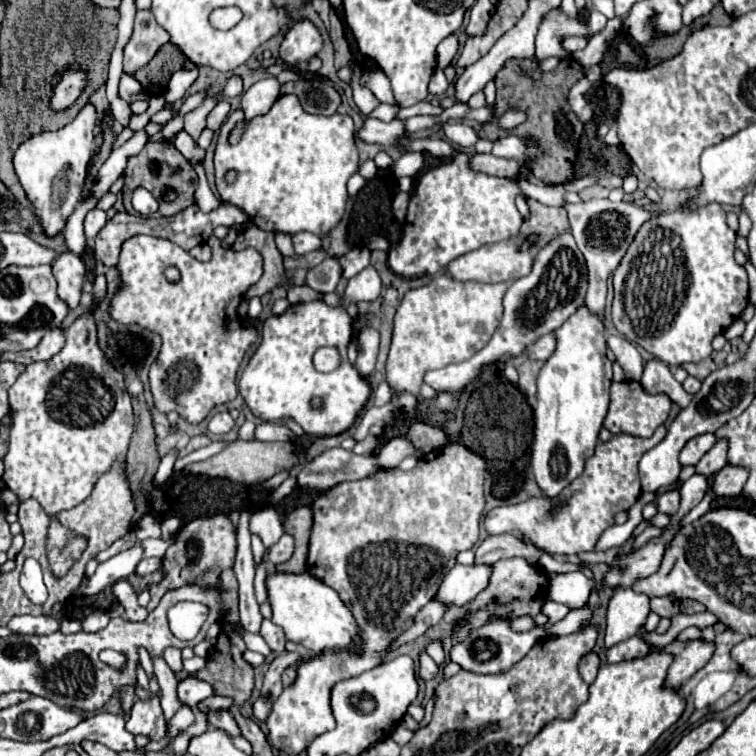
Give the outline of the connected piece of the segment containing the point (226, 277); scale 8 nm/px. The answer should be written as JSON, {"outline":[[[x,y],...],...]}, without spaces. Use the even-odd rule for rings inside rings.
{"outline":[[[214,236],[208,244],[212,248],[212,260],[200,262],[164,238],[130,238],[124,242],[118,262],[122,288],[110,304],[114,320],[138,324],[162,336],[162,350],[150,368],[150,388],[156,410],[176,410],[192,424],[202,422],[214,406],[238,396],[236,372],[256,340],[256,330],[244,328],[236,310],[246,290],[256,284],[264,272],[262,254],[258,250],[226,250]],[[168,266],[180,268],[182,278],[178,284],[170,284],[164,278]]]}

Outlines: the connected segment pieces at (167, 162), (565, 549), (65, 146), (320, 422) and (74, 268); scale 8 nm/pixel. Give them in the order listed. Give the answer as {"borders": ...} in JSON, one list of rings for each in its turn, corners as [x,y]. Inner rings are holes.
{"borders":[[[[164,140],[164,142],[150,142],[144,146],[144,150],[130,158],[128,160],[128,168],[124,170],[124,178],[126,178],[126,184],[124,184],[124,206],[130,214],[138,214],[134,212],[132,204],[130,204],[130,196],[132,196],[132,190],[138,188],[138,186],[144,186],[148,188],[160,202],[160,210],[154,214],[156,218],[160,216],[174,216],[178,214],[180,210],[188,208],[194,204],[194,192],[196,192],[196,186],[198,186],[198,176],[196,176],[196,170],[192,168],[192,164],[174,148],[174,144],[170,140]],[[172,166],[180,166],[182,172],[180,174],[172,174]]],[[[660,426],[650,438],[638,438],[630,434],[616,434],[610,442],[600,442],[596,454],[586,460],[582,476],[578,476],[560,496],[568,502],[558,514],[550,514],[556,500],[530,498],[520,504],[504,504],[490,510],[484,516],[484,528],[488,534],[516,534],[528,538],[548,554],[582,554],[592,552],[602,532],[614,526],[614,516],[634,506],[640,496],[638,462],[644,452],[654,448],[666,436],[666,428]]],[[[88,102],[70,124],[52,132],[34,134],[16,148],[14,156],[16,174],[30,202],[34,204],[34,212],[42,220],[44,232],[48,236],[54,236],[64,228],[64,220],[74,212],[76,204],[82,198],[86,166],[92,156],[96,120],[98,120],[96,106]]],[[[322,300],[316,302],[308,302],[308,304],[294,304],[290,306],[282,316],[270,316],[264,320],[262,324],[262,342],[258,344],[258,348],[254,350],[248,366],[242,372],[240,378],[240,394],[246,402],[246,406],[252,410],[254,416],[266,420],[266,422],[278,422],[282,418],[294,418],[306,434],[310,436],[336,436],[346,432],[358,412],[364,408],[368,396],[370,396],[370,384],[358,374],[358,370],[348,362],[346,356],[346,348],[352,340],[352,318],[348,316],[348,312],[344,308],[330,308],[328,304],[324,304]],[[322,346],[332,346],[340,352],[340,368],[322,374],[314,368],[312,364],[312,356],[318,348]],[[314,396],[320,396],[324,400],[324,408],[322,410],[314,410],[310,406],[310,400]]],[[[60,254],[56,262],[52,262],[52,274],[58,282],[58,296],[74,310],[80,302],[80,292],[86,278],[86,268],[80,256],[74,254]]]]}

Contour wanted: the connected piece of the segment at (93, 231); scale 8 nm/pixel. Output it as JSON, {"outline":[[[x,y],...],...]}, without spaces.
{"outline":[[[94,208],[94,210],[90,210],[86,214],[86,218],[84,218],[84,234],[86,234],[86,238],[88,238],[90,244],[92,244],[94,236],[102,230],[104,224],[106,224],[106,212]]]}

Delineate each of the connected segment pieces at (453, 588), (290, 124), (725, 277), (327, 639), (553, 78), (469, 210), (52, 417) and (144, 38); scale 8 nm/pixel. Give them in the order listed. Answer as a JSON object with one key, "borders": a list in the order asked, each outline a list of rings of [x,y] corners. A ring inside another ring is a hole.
{"borders":[[[[456,564],[444,574],[434,598],[446,606],[464,606],[472,598],[476,598],[476,594],[484,590],[484,586],[488,586],[490,572],[490,566]]],[[[280,96],[280,98],[274,102],[274,106],[272,106],[272,110],[270,110],[268,114],[256,116],[256,118],[252,118],[252,120],[248,122],[248,126],[246,126],[242,138],[238,140],[238,144],[230,144],[230,142],[228,142],[228,136],[230,136],[230,132],[234,130],[234,126],[240,122],[240,114],[242,114],[242,110],[232,112],[232,114],[228,116],[228,120],[224,122],[224,126],[222,126],[222,130],[220,130],[220,140],[218,140],[218,146],[216,146],[216,154],[214,154],[216,186],[218,186],[218,192],[220,192],[220,198],[222,198],[224,202],[232,202],[232,204],[240,206],[240,208],[250,216],[252,224],[260,226],[262,230],[284,232],[284,234],[290,234],[290,236],[292,236],[292,234],[298,234],[298,232],[304,232],[304,230],[306,230],[306,232],[312,232],[312,234],[316,234],[316,236],[328,234],[328,232],[340,222],[340,218],[342,218],[342,214],[344,214],[344,210],[346,210],[346,202],[348,202],[346,182],[348,182],[348,178],[358,170],[358,150],[356,150],[356,144],[354,144],[356,128],[354,128],[352,118],[350,118],[350,116],[342,116],[342,114],[334,114],[334,116],[314,116],[314,114],[308,114],[308,112],[302,110],[302,106],[300,106],[300,102],[298,102],[296,96]],[[230,170],[236,172],[236,180],[234,180],[232,184],[226,182],[226,172],[230,172]]],[[[712,202],[698,208],[682,208],[658,214],[642,224],[624,258],[614,270],[614,304],[612,322],[630,342],[640,344],[652,356],[670,366],[700,362],[710,356],[712,338],[722,334],[748,304],[748,274],[734,260],[734,230],[726,224],[726,212]]],[[[272,574],[268,576],[268,600],[272,604],[272,622],[278,624],[286,638],[302,644],[310,652],[318,654],[332,648],[346,648],[352,644],[354,636],[360,634],[360,628],[350,612],[350,608],[340,600],[338,592],[324,582],[304,574]]],[[[566,58],[560,64],[566,66],[558,66],[554,72],[540,72],[538,70],[538,62],[532,60],[512,60],[506,62],[504,68],[496,74],[496,104],[494,110],[496,114],[502,114],[510,108],[518,108],[524,110],[528,114],[528,120],[524,124],[518,126],[518,130],[512,132],[504,132],[498,130],[494,124],[484,124],[480,130],[480,138],[486,138],[490,142],[496,142],[498,138],[504,138],[506,134],[518,134],[518,138],[532,138],[538,142],[538,146],[542,148],[542,154],[530,162],[532,174],[550,184],[564,184],[572,178],[572,164],[574,164],[574,150],[578,148],[580,136],[584,132],[584,124],[576,118],[576,114],[572,114],[572,108],[568,106],[568,92],[570,88],[584,76],[584,68],[574,60],[574,58]],[[548,92],[548,94],[542,94]]],[[[458,154],[452,160],[446,160],[444,164],[428,170],[420,180],[418,186],[412,192],[410,208],[404,224],[404,236],[396,248],[388,254],[388,266],[394,274],[404,278],[416,278],[430,274],[434,276],[444,266],[448,266],[452,260],[464,256],[466,252],[478,250],[484,244],[502,242],[510,236],[516,236],[522,224],[522,216],[516,208],[516,196],[522,196],[522,190],[516,180],[512,178],[496,178],[488,176],[484,172],[476,172],[470,168],[470,158],[466,154]]],[[[96,276],[96,282],[94,282],[94,292],[92,292],[92,306],[90,306],[90,310],[88,312],[84,312],[68,330],[66,330],[66,346],[54,356],[54,358],[50,358],[50,360],[46,360],[46,362],[32,362],[32,364],[28,364],[26,366],[26,372],[24,374],[20,374],[20,378],[10,386],[10,390],[8,390],[8,402],[10,402],[10,416],[12,416],[12,430],[10,430],[10,448],[8,448],[8,454],[4,456],[4,466],[6,466],[6,470],[4,470],[4,476],[2,476],[2,480],[8,484],[8,488],[12,490],[12,492],[16,492],[18,494],[18,498],[20,500],[28,500],[28,498],[36,498],[40,504],[42,504],[42,508],[46,510],[46,514],[50,514],[50,534],[48,534],[48,544],[46,544],[46,550],[48,550],[48,562],[50,562],[50,572],[56,576],[56,578],[62,578],[62,576],[66,576],[68,574],[68,570],[82,558],[82,552],[88,548],[88,540],[84,538],[84,536],[74,536],[74,532],[72,530],[68,530],[68,528],[64,528],[60,522],[58,522],[58,514],[62,512],[62,510],[68,510],[68,508],[74,508],[74,506],[78,506],[80,502],[84,502],[88,496],[90,496],[90,492],[92,492],[92,488],[94,488],[94,484],[96,484],[96,480],[104,474],[104,472],[108,472],[110,470],[110,466],[112,466],[112,462],[116,462],[116,458],[124,458],[126,456],[126,450],[128,450],[128,444],[130,444],[130,436],[132,436],[133,428],[134,428],[134,414],[132,408],[132,400],[130,394],[126,392],[126,384],[124,384],[124,376],[122,376],[122,372],[120,370],[116,370],[114,368],[114,364],[112,364],[112,360],[104,354],[104,350],[100,348],[100,344],[98,344],[98,332],[96,332],[96,320],[94,320],[94,316],[92,316],[92,310],[94,308],[98,308],[102,302],[104,302],[104,286],[106,286],[106,280],[104,280],[104,276]],[[98,380],[100,380],[100,384],[104,384],[104,392],[108,394],[108,396],[112,396],[112,400],[114,400],[114,406],[112,406],[112,410],[108,412],[104,406],[100,406],[98,408]]],[[[138,10],[134,22],[134,34],[124,48],[124,72],[134,74],[146,66],[154,54],[170,42],[170,34],[156,22],[150,10]]]]}

